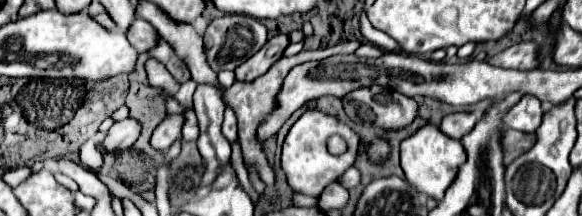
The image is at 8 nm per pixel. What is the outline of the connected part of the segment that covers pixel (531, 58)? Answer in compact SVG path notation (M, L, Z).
M532 41L512 45L506 51L492 57L488 63L498 65L498 67L506 67L506 69L534 69L538 65L536 45Z

